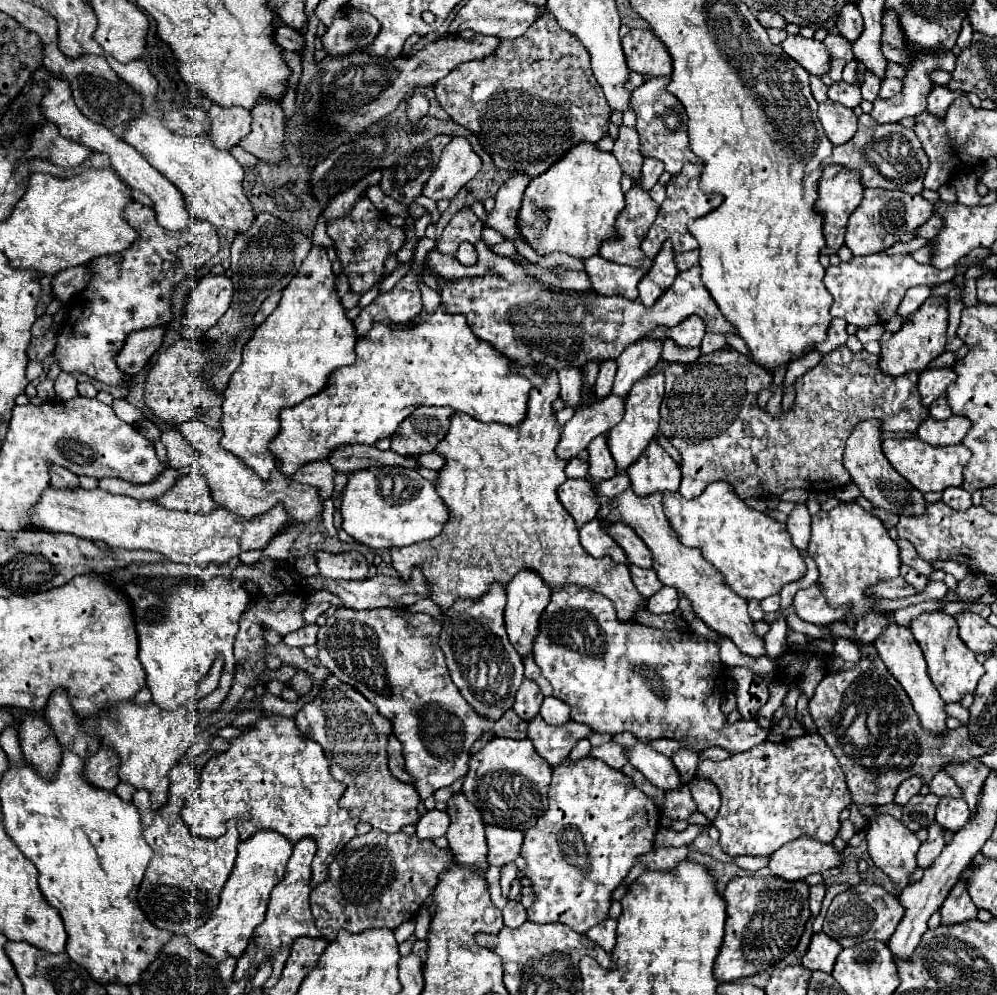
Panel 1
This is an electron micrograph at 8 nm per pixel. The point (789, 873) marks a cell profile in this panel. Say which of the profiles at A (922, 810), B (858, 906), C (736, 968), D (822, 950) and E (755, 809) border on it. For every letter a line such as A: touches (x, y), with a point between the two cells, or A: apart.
A: apart
B: apart
C: touches (787, 880)
D: apart
E: touches (798, 838)

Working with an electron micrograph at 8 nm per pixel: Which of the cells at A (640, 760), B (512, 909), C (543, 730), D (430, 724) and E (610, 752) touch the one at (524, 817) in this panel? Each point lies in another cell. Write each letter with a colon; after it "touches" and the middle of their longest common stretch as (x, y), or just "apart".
A: apart
B: apart
C: touches (539, 754)
D: touches (509, 737)
E: apart

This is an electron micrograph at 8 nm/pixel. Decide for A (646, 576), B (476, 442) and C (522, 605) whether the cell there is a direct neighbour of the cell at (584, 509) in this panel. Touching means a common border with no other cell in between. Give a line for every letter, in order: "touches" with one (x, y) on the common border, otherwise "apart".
A: apart
B: touches (563, 505)
C: apart

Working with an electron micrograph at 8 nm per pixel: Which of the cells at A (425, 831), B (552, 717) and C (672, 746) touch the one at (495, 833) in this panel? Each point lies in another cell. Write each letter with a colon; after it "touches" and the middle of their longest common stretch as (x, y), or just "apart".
A: apart
B: apart
C: apart

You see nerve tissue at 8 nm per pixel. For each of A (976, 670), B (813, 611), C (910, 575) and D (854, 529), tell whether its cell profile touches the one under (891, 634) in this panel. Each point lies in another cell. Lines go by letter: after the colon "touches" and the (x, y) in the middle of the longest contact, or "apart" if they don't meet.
A: touches (926, 666)
B: apart
C: apart
D: touches (884, 630)

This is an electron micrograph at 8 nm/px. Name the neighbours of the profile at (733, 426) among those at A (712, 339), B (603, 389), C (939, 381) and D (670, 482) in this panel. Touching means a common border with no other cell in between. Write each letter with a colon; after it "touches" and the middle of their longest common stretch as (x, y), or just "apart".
A: touches (714, 350)
B: apart
C: touches (919, 393)
D: touches (680, 477)

